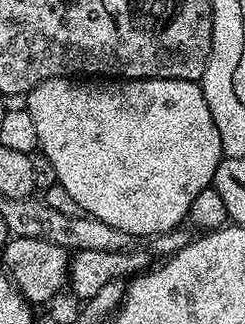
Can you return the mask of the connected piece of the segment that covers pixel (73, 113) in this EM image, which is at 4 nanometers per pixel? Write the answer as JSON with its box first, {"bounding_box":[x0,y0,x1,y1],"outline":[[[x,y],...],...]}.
{"bounding_box":[24,78,223,240],"outline":[[[49,78],[35,86],[24,98],[24,109],[36,120],[36,136],[40,153],[52,160],[52,168],[56,168],[58,185],[68,191],[68,196],[80,204],[83,214],[104,220],[104,224],[112,224],[112,228],[123,230],[134,235],[135,239],[148,240],[153,234],[177,230],[187,221],[192,200],[204,188],[212,185],[216,176],[216,168],[223,160],[220,132],[216,132],[216,120],[212,120],[212,112],[208,112],[208,100],[204,100],[204,92],[197,82],[176,80],[175,78],[136,78],[133,80],[75,80],[74,78]]]}

